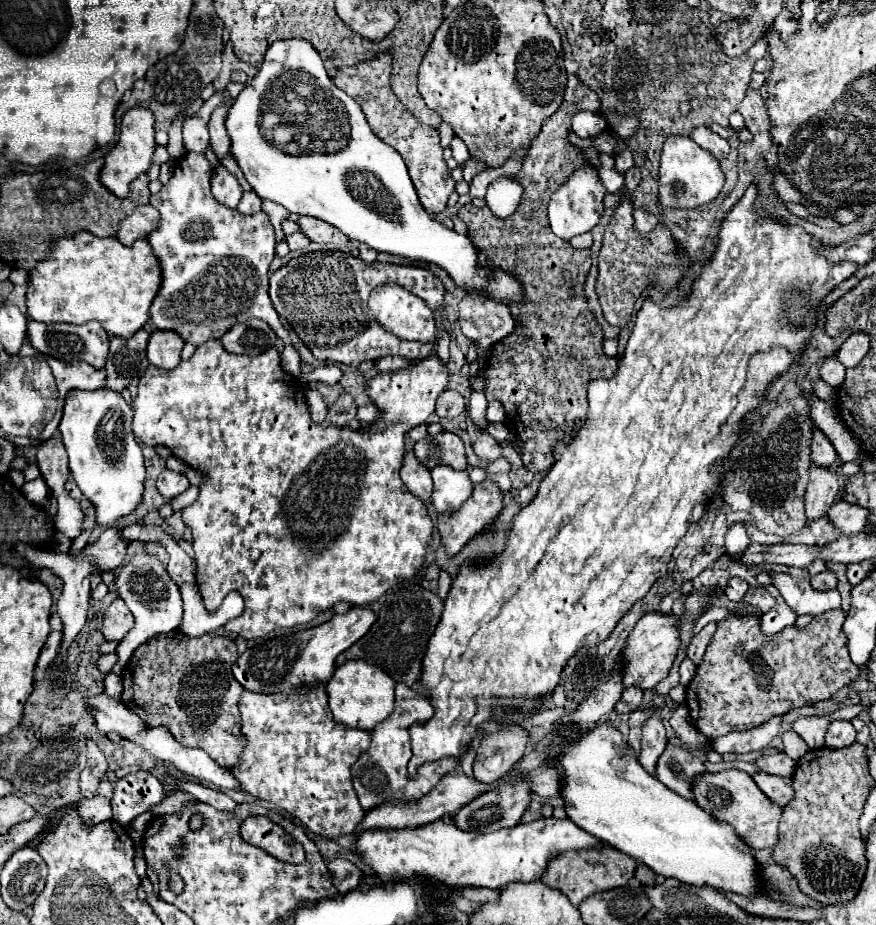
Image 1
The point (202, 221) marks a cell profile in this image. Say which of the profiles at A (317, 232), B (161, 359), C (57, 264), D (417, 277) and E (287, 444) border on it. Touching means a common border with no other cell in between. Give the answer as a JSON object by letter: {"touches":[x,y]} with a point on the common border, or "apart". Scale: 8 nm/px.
{"A":"apart","B":{"touches":[173,331]},"C":{"touches":[162,275]},"D":{"touches":[270,299]},"E":{"touches":[284,369]}}

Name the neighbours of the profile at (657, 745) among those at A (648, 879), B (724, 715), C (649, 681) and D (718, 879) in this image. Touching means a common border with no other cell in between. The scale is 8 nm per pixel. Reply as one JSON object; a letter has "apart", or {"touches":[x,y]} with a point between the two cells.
{"A":"apart","B":"apart","C":"apart","D":{"touches":[643,768]}}

